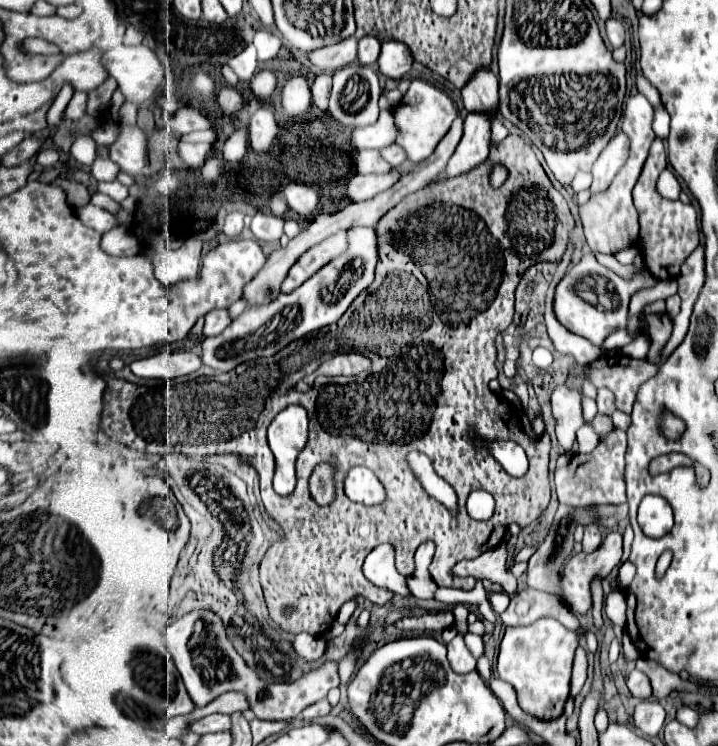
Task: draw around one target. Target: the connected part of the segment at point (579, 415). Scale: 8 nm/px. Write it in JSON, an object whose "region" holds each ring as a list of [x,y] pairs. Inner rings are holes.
{"region":[[[559,385],[551,395],[553,417],[557,421],[555,433],[559,443],[569,449],[575,443],[577,429],[585,423],[583,409],[581,409],[581,395],[579,391],[571,391],[565,385]]]}

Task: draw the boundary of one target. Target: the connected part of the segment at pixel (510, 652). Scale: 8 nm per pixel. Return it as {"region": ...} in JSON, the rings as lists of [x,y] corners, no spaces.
{"region":[[[551,617],[537,619],[525,627],[507,627],[499,649],[497,675],[501,681],[507,681],[515,687],[517,701],[523,711],[543,721],[557,719],[563,715],[563,707],[569,699],[571,665],[577,645],[577,633],[569,631]]]}

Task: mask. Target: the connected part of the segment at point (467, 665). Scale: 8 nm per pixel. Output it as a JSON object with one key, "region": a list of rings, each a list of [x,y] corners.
{"region":[[[459,633],[451,643],[447,643],[447,649],[449,649],[447,653],[449,663],[457,673],[469,673],[475,669],[475,657],[465,645],[465,635]]]}

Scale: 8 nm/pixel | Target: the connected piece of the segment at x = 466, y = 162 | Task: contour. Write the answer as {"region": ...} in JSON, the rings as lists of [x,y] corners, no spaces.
{"region":[[[469,113],[463,125],[463,139],[457,145],[453,157],[447,163],[447,169],[435,179],[447,181],[453,177],[459,177],[477,165],[481,165],[489,157],[491,143],[491,123],[488,115],[479,115],[479,113]]]}

